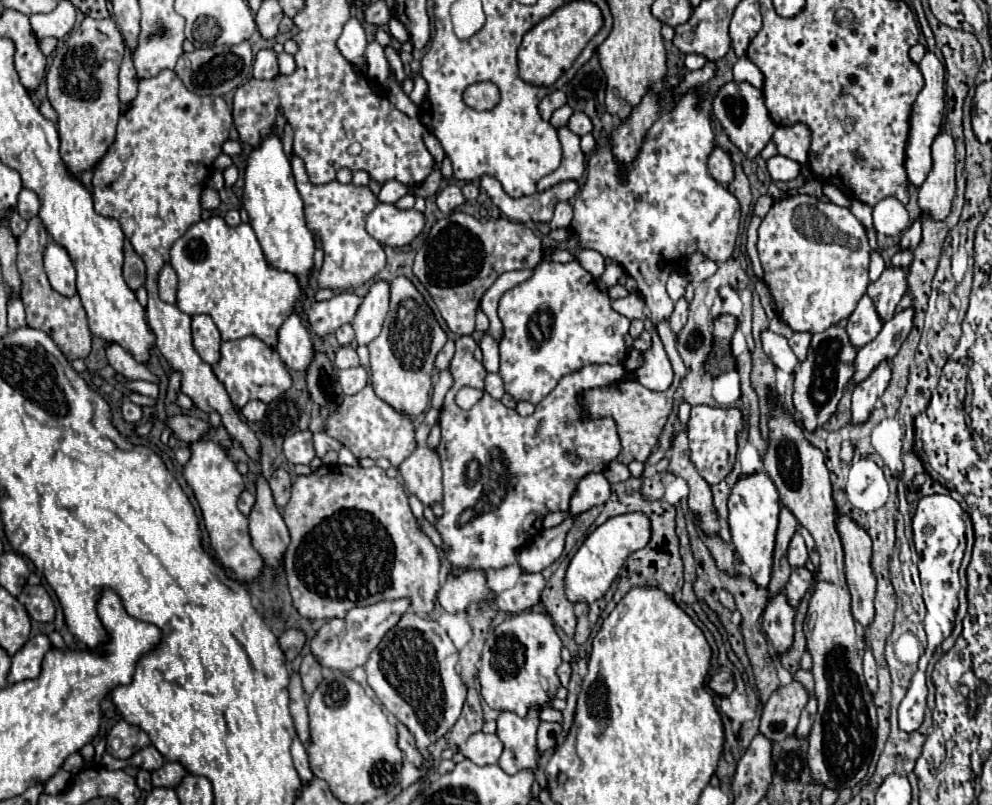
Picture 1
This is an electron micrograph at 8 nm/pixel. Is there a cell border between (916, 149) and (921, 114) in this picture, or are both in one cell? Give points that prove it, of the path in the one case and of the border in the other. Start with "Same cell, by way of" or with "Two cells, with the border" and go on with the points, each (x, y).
Same cell, by way of (919, 131)

